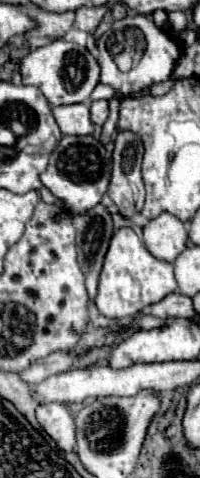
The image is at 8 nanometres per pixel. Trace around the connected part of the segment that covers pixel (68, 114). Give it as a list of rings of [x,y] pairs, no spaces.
[[[71,104],[71,106],[55,106],[53,116],[63,134],[89,136],[93,134],[93,122],[89,120],[87,104]]]

